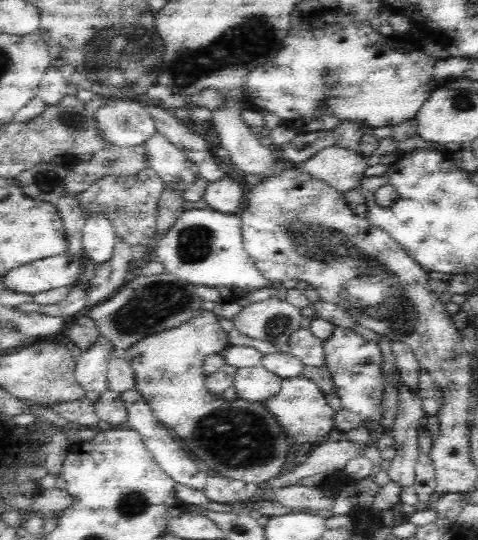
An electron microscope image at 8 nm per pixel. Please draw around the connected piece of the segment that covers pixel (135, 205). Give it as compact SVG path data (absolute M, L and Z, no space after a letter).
M151 168L141 170L137 176L118 178L105 175L81 193L81 205L85 216L91 211L103 212L115 229L116 237L125 239L132 246L139 241L149 241L156 227L158 202L164 192L162 180Z

